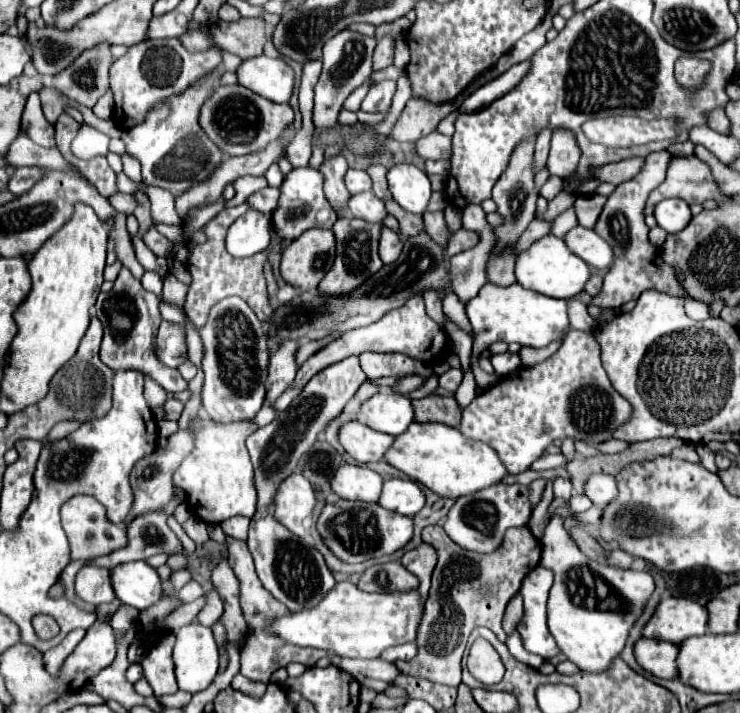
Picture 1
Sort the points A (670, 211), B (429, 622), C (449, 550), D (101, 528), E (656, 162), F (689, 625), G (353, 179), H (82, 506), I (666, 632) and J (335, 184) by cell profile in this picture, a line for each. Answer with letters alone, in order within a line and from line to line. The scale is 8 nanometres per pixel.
A
B C
D H
E
F I
G
J

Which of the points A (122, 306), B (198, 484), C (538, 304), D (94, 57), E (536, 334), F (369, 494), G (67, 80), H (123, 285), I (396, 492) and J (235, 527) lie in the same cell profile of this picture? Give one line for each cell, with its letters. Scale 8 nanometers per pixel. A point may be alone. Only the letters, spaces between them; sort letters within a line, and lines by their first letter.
A H
B
C E
D G
F
I
J

